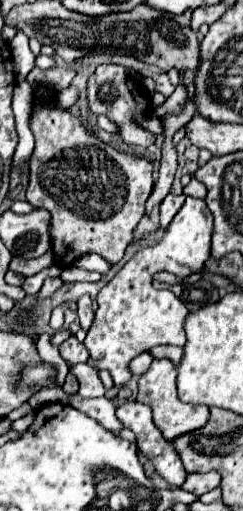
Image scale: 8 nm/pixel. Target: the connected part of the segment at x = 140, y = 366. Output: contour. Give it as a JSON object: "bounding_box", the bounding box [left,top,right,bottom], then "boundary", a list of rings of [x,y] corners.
{"bounding_box":[131,352,153,376],"boundary":[[[149,352],[139,354],[137,358],[133,358],[133,360],[131,360],[131,372],[133,372],[133,376],[141,376],[141,374],[145,374],[145,372],[149,370],[151,362],[153,362],[153,356],[151,356]]]}

